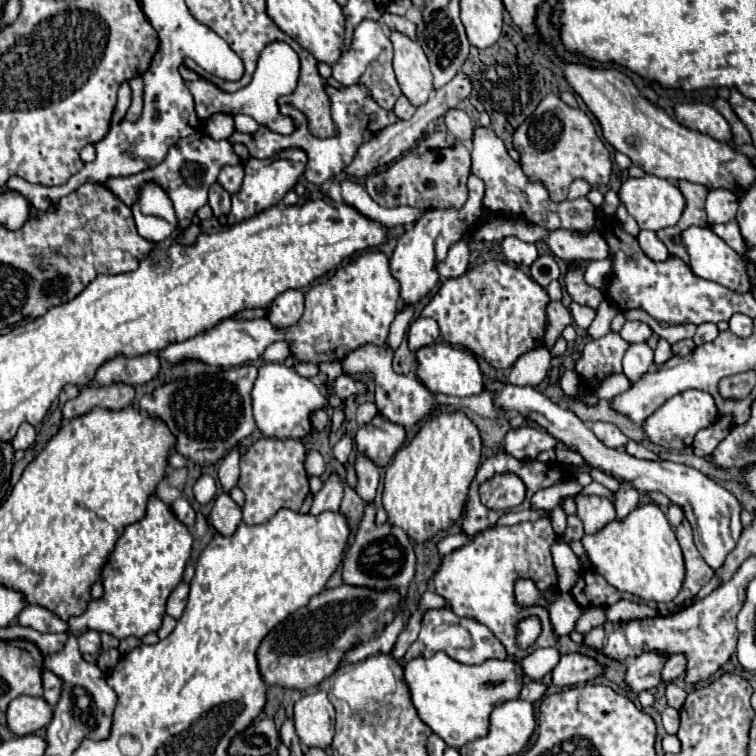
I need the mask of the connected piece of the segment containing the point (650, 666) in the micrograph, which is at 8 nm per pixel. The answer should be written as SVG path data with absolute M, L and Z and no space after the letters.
M656 652L640 654L632 662L628 662L628 670L624 676L628 690L634 694L640 694L644 690L656 688L660 682L660 672L662 672L664 662L666 658Z

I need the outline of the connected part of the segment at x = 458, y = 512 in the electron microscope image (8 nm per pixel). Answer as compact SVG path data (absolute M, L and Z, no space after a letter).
M444 412L424 422L410 444L400 448L386 468L382 504L388 512L388 522L400 526L416 542L424 542L438 530L452 526L462 516L480 456L480 432L464 412Z

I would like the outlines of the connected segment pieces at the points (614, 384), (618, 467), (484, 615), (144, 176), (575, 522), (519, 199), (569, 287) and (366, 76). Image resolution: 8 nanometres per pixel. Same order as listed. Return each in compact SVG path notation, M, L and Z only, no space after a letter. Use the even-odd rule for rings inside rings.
M608 374L608 378L604 378L604 382L600 382L600 386L596 388L596 396L598 398L604 398L604 400L610 400L618 394L622 394L624 390L630 388L630 382L628 378L624 378L624 374Z
M486 382L486 388L496 392L496 398L494 398L496 406L504 408L506 412L516 410L520 414L526 414L530 420L534 420L536 424L546 428L556 440L566 444L570 450L576 450L578 454L582 454L582 458L590 466L602 470L604 474L612 476L620 482L632 484L640 492L644 492L644 490L646 492L662 492L680 508L686 506L686 516L694 528L694 540L696 540L696 546L698 546L702 558L714 570L724 566L724 558L734 550L738 536L742 532L740 504L726 488L722 488L720 484L716 484L714 480L710 480L708 476L704 476L700 470L696 470L692 466L674 464L674 462L666 462L666 460L656 460L656 462L638 460L638 458L632 458L630 454L626 454L624 450L606 448L574 412L550 402L544 394L540 394L532 386Z
M540 518L536 522L520 522L516 526L494 526L476 534L472 542L444 556L440 568L436 570L432 582L434 592L440 594L450 610L460 618L476 618L476 622L488 626L494 636L504 644L510 658L524 658L536 648L548 648L556 644L548 612L540 606L520 608L514 602L514 582L516 578L532 578L536 586L546 594L546 598L556 596L556 570L550 566L550 546L558 540L550 526L550 518ZM528 616L536 616L542 624L538 640L530 648L518 648L518 622Z
M200 132L200 134L192 134L188 138L180 138L180 142L176 142L176 146L172 146L172 150L168 150L168 156L164 158L164 162L160 162L152 170L144 170L130 178L114 178L112 182L108 182L108 190L116 198L120 198L126 206L132 208L132 204L138 202L140 188L146 182L158 184L172 200L172 206L174 206L176 218L178 218L178 228L184 230L194 222L196 210L208 202L208 188L216 182L220 168L224 164L238 164L238 162L240 162L240 158L232 152L232 144L228 140L216 142L208 134Z
M568 516L568 528L566 528L566 536L564 536L564 542L570 542L570 540L580 540L584 536L584 524L580 522L578 516Z
M480 124L474 126L474 150L472 150L472 174L484 180L486 194L484 194L484 206L490 212L498 214L510 214L520 218L524 214L526 220L546 226L546 228L574 228L578 232L592 232L596 228L596 208L588 198L576 198L576 200L564 200L564 202L552 202L546 186L542 182L530 180L520 162L514 162L502 142L494 134L492 128L484 128Z
M576 262L578 264L578 268L576 270L568 270L566 272L566 292L572 296L572 300L574 302L578 302L578 304L582 304L582 306L588 306L588 308L592 308L592 310L598 310L598 306L600 306L600 302L604 300L604 294L602 294L602 290L596 290L596 288L592 288L592 286L588 286L586 282L584 282L584 270L586 270L586 264L588 262Z
M364 20L356 26L354 30L354 38L352 38L352 46L346 54L342 54L342 58L332 66L332 76L342 84L342 86L350 86L350 84L382 84L382 70L384 68L384 108L392 110L394 102L398 100L398 96L402 94L396 76L394 76L394 68L392 68L392 42L390 38L382 32L380 24L374 20Z

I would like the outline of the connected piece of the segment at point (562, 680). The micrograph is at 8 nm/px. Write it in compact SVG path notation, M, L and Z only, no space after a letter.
M566 654L552 670L552 684L558 688L576 686L594 680L596 676L600 676L600 672L602 668L596 664L596 660L584 654Z

